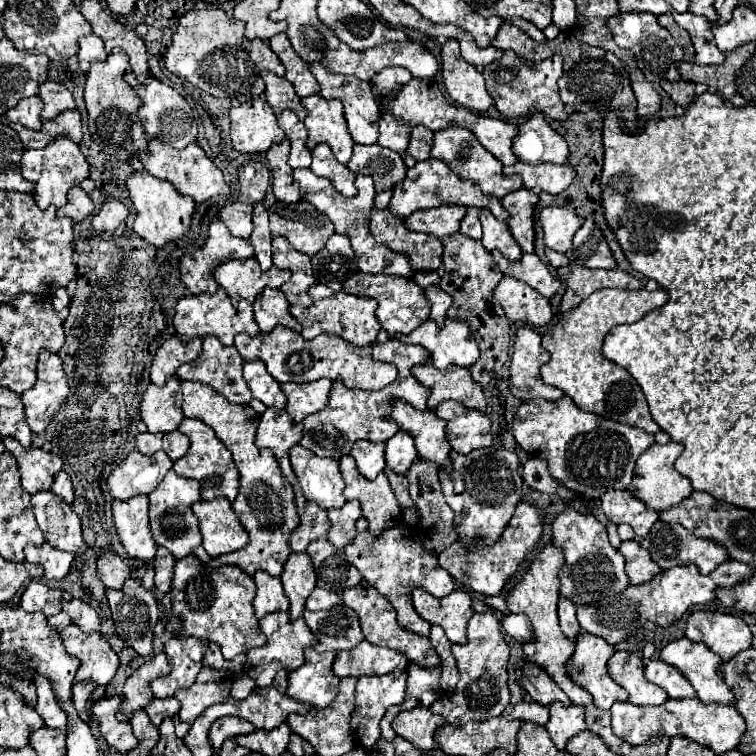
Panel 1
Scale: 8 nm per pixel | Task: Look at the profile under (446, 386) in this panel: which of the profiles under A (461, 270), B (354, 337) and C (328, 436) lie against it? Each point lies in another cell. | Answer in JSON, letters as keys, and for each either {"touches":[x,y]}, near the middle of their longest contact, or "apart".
{"A":{"touches":[474,378]},"B":"apart","C":{"touches":[421,382]}}

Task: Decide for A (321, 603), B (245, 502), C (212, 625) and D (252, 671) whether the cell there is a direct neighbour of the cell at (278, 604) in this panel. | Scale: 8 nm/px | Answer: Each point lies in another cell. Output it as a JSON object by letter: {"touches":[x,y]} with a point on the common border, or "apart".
{"A":"apart","B":{"touches":[266,572]},"C":{"touches":[253,598]},"D":{"touches":[273,612]}}

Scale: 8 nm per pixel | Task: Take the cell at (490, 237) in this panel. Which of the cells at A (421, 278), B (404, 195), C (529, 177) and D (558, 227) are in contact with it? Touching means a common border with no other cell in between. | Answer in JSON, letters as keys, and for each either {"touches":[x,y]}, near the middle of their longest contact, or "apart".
{"A":"apart","B":{"touches":[493,215]},"C":"apart","D":"apart"}

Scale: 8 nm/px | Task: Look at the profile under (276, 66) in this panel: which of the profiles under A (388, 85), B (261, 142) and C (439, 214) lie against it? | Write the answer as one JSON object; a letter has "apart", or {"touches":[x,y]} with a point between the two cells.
{"A":"apart","B":{"touches":[246,100]},"C":"apart"}

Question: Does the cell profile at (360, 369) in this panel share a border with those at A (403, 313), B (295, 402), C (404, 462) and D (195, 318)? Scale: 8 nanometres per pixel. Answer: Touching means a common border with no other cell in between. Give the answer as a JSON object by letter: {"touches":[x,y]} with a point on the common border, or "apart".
{"A":"apart","B":{"touches":[307,382]},"C":"apart","D":{"touches":[246,333]}}

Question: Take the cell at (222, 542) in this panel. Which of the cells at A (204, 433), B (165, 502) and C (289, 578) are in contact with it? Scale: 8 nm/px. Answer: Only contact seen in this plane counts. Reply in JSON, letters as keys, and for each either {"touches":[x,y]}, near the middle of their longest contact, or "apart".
{"A":{"touches":[218,496]},"B":{"touches":[198,521]},"C":"apart"}

